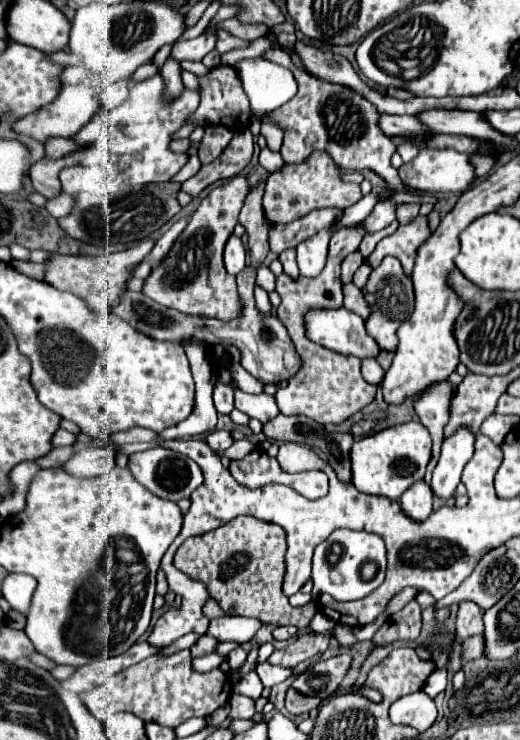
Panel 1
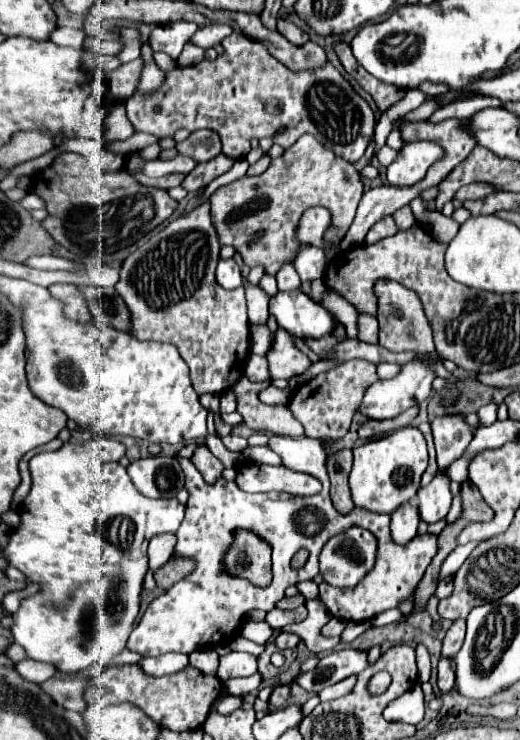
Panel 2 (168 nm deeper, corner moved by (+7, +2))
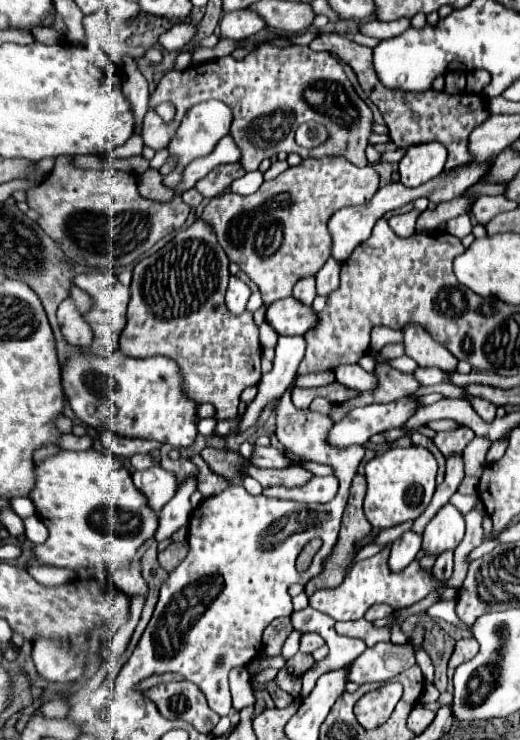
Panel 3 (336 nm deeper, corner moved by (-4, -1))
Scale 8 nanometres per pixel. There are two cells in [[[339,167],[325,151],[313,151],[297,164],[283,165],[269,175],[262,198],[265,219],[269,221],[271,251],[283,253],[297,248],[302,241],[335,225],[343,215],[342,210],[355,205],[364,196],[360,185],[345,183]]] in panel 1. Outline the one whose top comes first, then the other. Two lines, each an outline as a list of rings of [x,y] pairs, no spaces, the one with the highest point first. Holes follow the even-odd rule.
[[[313,151],[305,161],[283,165],[279,171],[271,173],[266,181],[262,198],[265,219],[270,224],[286,224],[301,219],[313,209],[344,210],[355,205],[364,196],[361,187],[355,183],[345,183],[341,176],[339,167],[325,151]]]
[[[318,208],[286,224],[270,224],[269,243],[271,251],[283,253],[287,249],[297,248],[302,241],[335,225],[343,215],[337,208]]]

